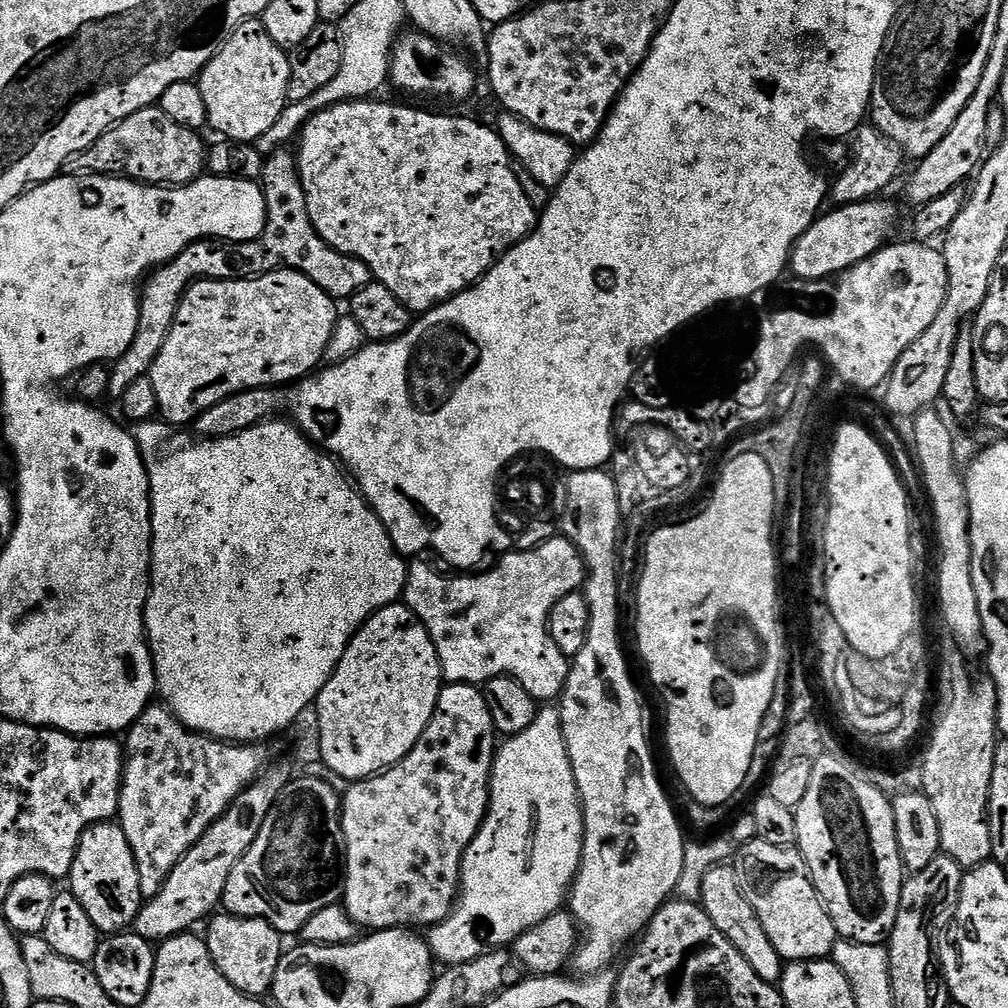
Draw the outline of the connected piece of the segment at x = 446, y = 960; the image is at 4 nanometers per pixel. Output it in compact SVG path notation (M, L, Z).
M544 706L537 711L534 722L530 722L527 730L522 730L522 734L518 734L517 736L507 737L497 747L496 758L492 761L492 786L488 789L488 813L485 814L478 834L470 842L470 846L462 858L462 866L460 867L460 894L456 898L456 905L453 906L449 916L442 923L435 925L426 936L433 957L439 963L441 960L441 965L444 966L470 962L480 956L482 949L503 949L505 946L515 942L526 930L538 926L538 922L542 922L542 918L550 918L550 914L561 911L569 899L572 881L576 879L576 874L580 871L583 845L584 805L580 803L580 791L574 778L570 754L566 750L564 731L562 730L562 722L560 721L560 710L556 706Z

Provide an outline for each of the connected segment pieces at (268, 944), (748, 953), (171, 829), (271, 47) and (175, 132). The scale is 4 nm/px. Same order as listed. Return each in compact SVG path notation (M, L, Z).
M227 914L213 915L208 926L208 949L212 961L218 966L226 982L253 998L267 997L271 993L274 974L278 970L278 962L282 955L281 933L276 932L274 926L270 926L264 920Z
M721 862L709 870L702 882L698 900L710 922L714 922L714 926L718 926L722 934L726 934L730 946L734 946L734 950L738 950L738 954L742 954L742 958L750 962L754 974L758 974L762 982L779 985L786 961L778 954L778 950L774 950L766 930L762 930L762 922L758 922L758 914L754 914L754 906L746 902L738 886L738 874L731 863Z
M149 706L127 729L124 777L120 783L120 811L118 823L130 842L130 850L138 866L140 895L157 896L174 870L174 866L208 827L232 805L243 788L248 788L269 763L267 747L260 744L229 744L191 732L166 706Z
M263 19L242 22L198 77L202 99L206 102L208 128L226 140L255 142L278 122L278 114L288 104L289 82L289 53L266 34Z
M159 106L143 108L130 114L124 120L117 120L114 127L108 129L84 152L74 154L64 163L64 172L68 174L95 174L97 176L122 176L126 180L138 180L142 184L175 186L189 184L206 172L206 144L203 135L189 128L178 126Z

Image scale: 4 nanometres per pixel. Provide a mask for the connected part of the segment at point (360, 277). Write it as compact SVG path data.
M281 150L267 157L259 183L264 190L268 217L258 239L247 239L243 242L199 240L182 250L182 254L178 254L167 264L161 264L143 281L138 330L126 354L122 354L111 365L107 393L109 397L118 398L126 394L126 389L138 382L138 378L151 373L154 358L162 354L162 346L166 346L170 326L174 326L180 300L197 280L255 278L273 270L290 268L310 278L310 282L317 284L327 296L337 302L351 301L353 294L362 290L362 286L373 283L372 272L361 260L334 250L320 237L318 230L314 230L310 214L306 210L306 194L300 185L296 158L291 151L288 153L288 150Z

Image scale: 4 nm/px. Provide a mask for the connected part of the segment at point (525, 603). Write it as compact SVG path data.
M563 538L548 540L542 546L538 546L529 552L511 551L503 553L495 561L489 572L484 572L481 576L472 576L476 574L452 574L456 576L439 576L434 569L428 564L423 564L423 559L416 558L408 564L408 577L406 578L406 586L404 587L403 603L408 605L413 614L422 622L422 626L426 626L426 630L430 634L430 638L436 647L436 653L440 659L440 669L444 671L444 678L450 684L475 684L477 686L487 685L488 681L498 678L499 676L509 676L514 678L522 686L526 686L526 690L538 702L556 702L559 701L560 694L563 692L566 682L568 681L568 670L570 667L569 657L562 654L562 650L558 650L558 646L554 646L554 642L548 633L548 619L550 618L550 610L554 610L554 606L558 602L558 598L566 598L566 594L571 592L579 592L584 586L584 577L586 569L584 567L584 558L580 555L578 549L572 543Z

